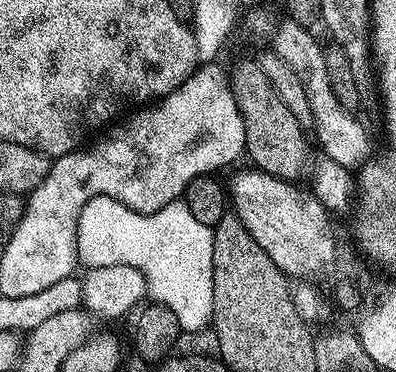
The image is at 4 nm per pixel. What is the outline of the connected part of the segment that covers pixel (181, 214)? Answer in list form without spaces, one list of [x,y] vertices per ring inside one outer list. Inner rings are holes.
[[[97,195],[95,199],[89,199],[82,207],[82,212],[78,215],[78,242],[76,244],[76,259],[79,264],[83,263],[83,268],[103,267],[104,265],[132,265],[140,269],[143,275],[148,277],[148,295],[153,302],[165,303],[167,305],[179,305],[180,314],[178,320],[183,332],[198,331],[202,326],[209,324],[214,318],[214,302],[212,301],[212,249],[214,248],[214,229],[208,225],[200,225],[196,217],[192,217],[192,212],[188,210],[188,205],[184,201],[169,203],[164,209],[154,211],[150,215],[141,215],[134,210],[133,206],[121,203],[112,195]]]

